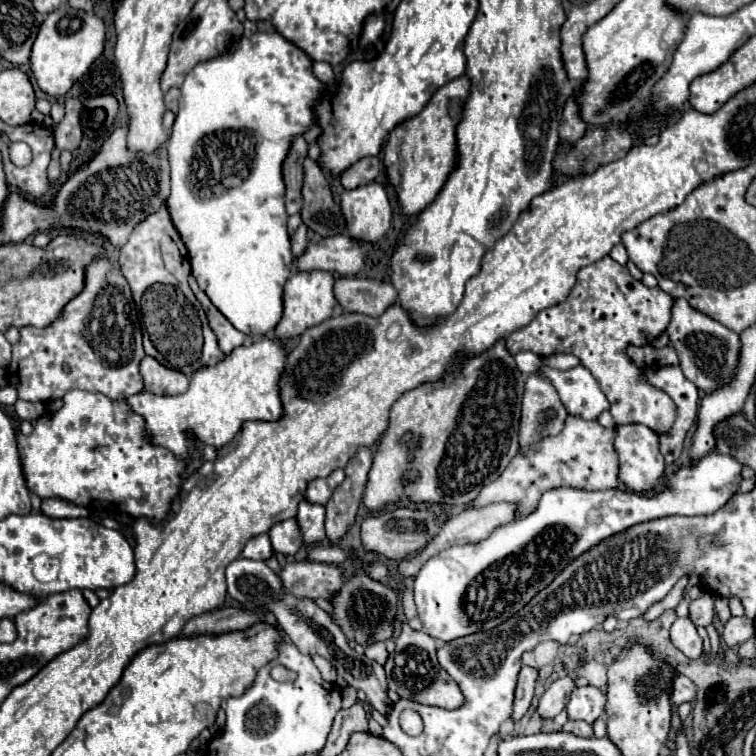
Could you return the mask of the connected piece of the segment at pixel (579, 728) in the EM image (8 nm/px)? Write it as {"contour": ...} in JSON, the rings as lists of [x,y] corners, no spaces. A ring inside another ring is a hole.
{"contour":[[[568,721],[564,725],[564,731],[570,731],[574,735],[580,735],[580,737],[592,737],[592,725],[584,723],[584,721]]]}

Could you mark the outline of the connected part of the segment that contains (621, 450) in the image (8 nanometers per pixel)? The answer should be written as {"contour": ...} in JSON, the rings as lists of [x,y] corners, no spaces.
{"contour":[[[618,425],[614,437],[614,449],[618,453],[618,479],[632,491],[642,493],[652,489],[664,475],[664,457],[658,451],[658,435],[646,425]]]}

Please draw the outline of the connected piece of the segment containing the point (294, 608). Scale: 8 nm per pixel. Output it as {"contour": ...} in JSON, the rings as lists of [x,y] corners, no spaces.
{"contour":[[[236,559],[226,567],[226,583],[228,583],[228,595],[242,603],[242,605],[260,605],[266,603],[268,609],[276,615],[280,627],[290,637],[290,641],[300,649],[304,655],[322,655],[338,669],[338,673],[348,681],[348,685],[362,689],[368,697],[368,703],[372,709],[388,717],[392,709],[392,701],[388,699],[388,681],[384,667],[376,661],[370,661],[366,655],[358,655],[354,649],[348,647],[348,641],[340,627],[332,621],[332,617],[322,611],[312,599],[298,599],[290,593],[282,591],[280,577],[268,569],[264,561],[252,561],[252,559]]]}

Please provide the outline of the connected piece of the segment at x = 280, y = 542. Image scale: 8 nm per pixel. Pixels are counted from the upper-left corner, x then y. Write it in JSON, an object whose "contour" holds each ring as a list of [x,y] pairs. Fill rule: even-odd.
{"contour":[[[288,519],[288,521],[280,521],[280,523],[272,525],[268,535],[270,535],[272,547],[276,553],[294,555],[302,547],[302,537],[298,533],[296,519]]]}

